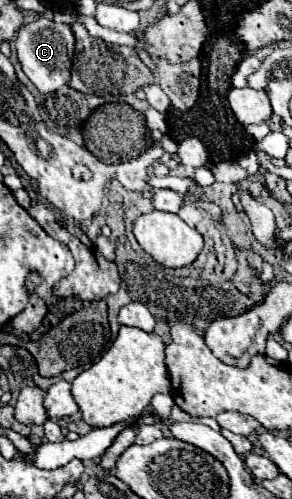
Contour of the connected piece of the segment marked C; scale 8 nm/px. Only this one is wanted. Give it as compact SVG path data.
M38 18L30 24L24 24L16 32L16 54L22 64L22 70L42 94L56 92L64 84L68 84L72 68L68 52L74 52L74 34L70 24L56 24L54 20Z

